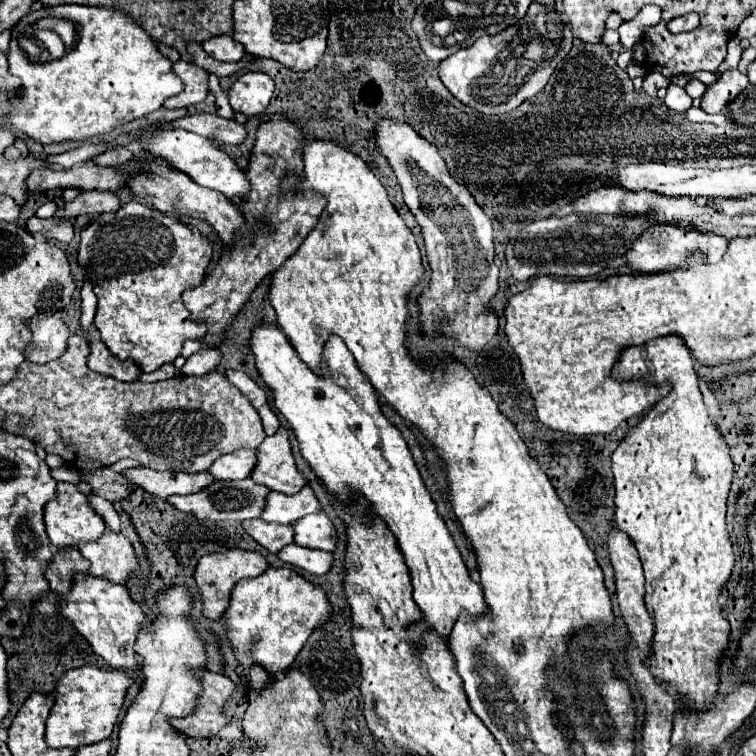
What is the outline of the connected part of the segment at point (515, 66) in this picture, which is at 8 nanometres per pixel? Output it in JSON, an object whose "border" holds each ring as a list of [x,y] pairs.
{"border":[[[531,4],[517,24],[495,36],[481,36],[475,44],[445,58],[439,66],[439,76],[447,90],[469,108],[483,114],[505,114],[545,88],[571,46],[571,28],[561,20],[557,10],[545,4]]]}

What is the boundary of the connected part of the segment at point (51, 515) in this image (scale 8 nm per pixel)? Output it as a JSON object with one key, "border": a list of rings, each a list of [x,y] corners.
{"border":[[[67,482],[57,484],[57,496],[53,500],[49,500],[49,504],[45,504],[43,520],[45,520],[47,536],[49,536],[51,544],[57,548],[73,546],[81,540],[95,540],[95,538],[101,538],[101,534],[105,532],[105,522],[91,508],[89,498],[85,494],[81,494],[75,484],[67,484]]]}

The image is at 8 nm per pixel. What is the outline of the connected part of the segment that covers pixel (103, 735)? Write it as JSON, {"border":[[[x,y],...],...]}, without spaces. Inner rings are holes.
{"border":[[[93,664],[69,670],[59,682],[55,692],[55,704],[47,718],[45,740],[51,748],[79,748],[85,744],[97,744],[111,738],[111,732],[117,724],[119,710],[125,700],[127,688],[133,684],[133,678],[123,670],[101,670]]]}

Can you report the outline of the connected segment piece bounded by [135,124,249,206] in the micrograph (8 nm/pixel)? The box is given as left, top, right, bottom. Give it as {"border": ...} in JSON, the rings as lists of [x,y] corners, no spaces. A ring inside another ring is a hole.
{"border":[[[161,124],[143,126],[135,134],[137,134],[137,142],[139,142],[141,150],[153,154],[155,158],[165,160],[169,166],[187,174],[191,180],[195,180],[199,186],[221,192],[235,206],[243,204],[245,194],[249,192],[249,180],[247,180],[245,172],[237,166],[237,162],[229,154],[225,154],[211,138],[193,134],[193,132],[187,132],[181,128],[163,128]]]}

